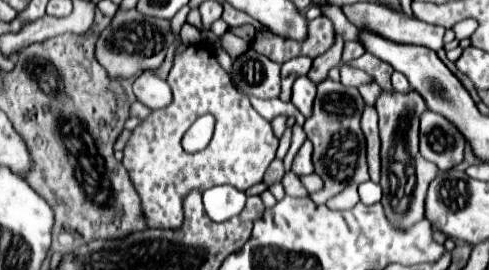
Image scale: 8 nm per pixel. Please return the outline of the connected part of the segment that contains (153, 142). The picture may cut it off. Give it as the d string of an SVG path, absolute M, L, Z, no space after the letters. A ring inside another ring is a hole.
M203 43L187 47L175 57L167 79L173 89L171 105L157 109L133 131L123 157L123 165L131 173L131 181L141 195L147 227L153 229L181 227L185 219L183 201L193 189L205 191L227 183L239 191L247 191L261 183L279 147L271 123L253 109L247 95L233 87L227 79L227 71L215 59L213 49L205 49ZM205 113L215 117L215 135L205 151L189 155L181 139L193 121Z

